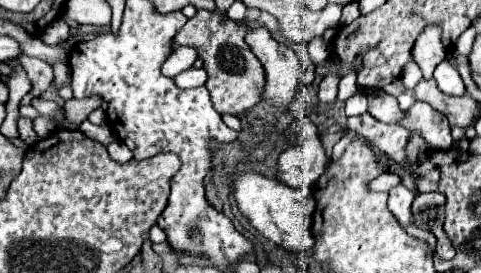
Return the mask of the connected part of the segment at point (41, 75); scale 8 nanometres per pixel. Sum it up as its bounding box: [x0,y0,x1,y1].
[20,57,52,105]

